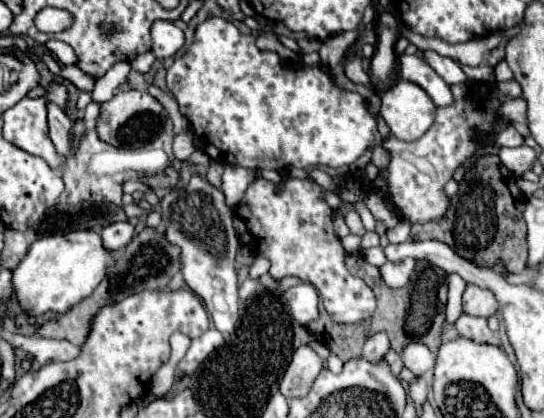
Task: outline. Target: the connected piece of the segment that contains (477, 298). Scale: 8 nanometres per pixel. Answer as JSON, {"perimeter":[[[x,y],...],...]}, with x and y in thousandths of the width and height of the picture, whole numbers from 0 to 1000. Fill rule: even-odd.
{"perimeter":[[[860,679],[853,694],[853,708],[849,708],[849,732],[853,732],[857,751],[897,761],[897,756],[912,751],[915,718],[893,689],[882,689],[875,679]]]}

